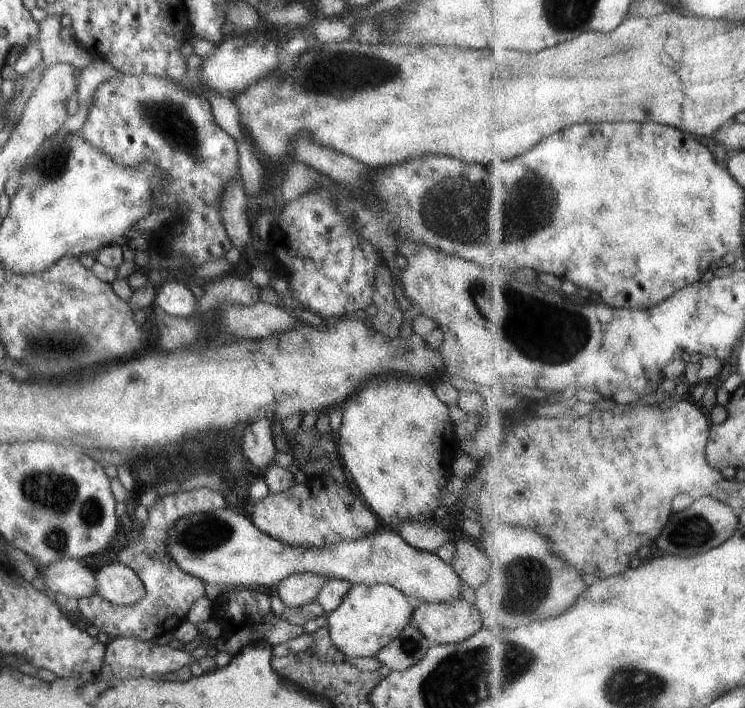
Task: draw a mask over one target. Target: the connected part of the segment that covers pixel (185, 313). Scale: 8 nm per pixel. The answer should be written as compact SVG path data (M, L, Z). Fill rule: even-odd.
M170 280L157 285L154 307L170 316L187 318L196 312L196 298L182 282Z

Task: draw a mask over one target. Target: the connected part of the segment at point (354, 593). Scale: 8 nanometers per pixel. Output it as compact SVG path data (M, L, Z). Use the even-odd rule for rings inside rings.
M354 584L340 606L326 614L328 632L334 646L344 657L376 656L412 622L412 610L414 606L408 598L390 584Z

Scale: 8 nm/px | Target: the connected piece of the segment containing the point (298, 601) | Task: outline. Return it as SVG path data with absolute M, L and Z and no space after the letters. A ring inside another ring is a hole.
M300 572L284 578L282 582L277 584L276 594L280 596L280 600L288 606L288 608L298 608L309 602L317 600L322 586L326 584L328 576L318 576L316 572Z

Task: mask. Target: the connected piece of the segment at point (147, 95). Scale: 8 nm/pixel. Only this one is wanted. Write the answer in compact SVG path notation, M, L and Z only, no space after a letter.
M119 73L116 78L104 82L96 92L94 100L89 106L89 113L84 122L80 134L84 140L88 140L96 150L110 156L116 164L124 164L128 168L150 162L164 174L164 188L156 194L151 213L157 213L161 209L173 210L173 215L168 222L175 220L179 227L178 234L168 236L168 240L160 238L156 233L155 238L162 244L166 244L169 251L178 252L180 256L186 256L194 268L202 264L226 256L226 252L233 246L226 228L220 220L220 198L224 192L224 186L240 176L238 170L238 148L232 140L232 136L222 130L214 122L210 103L199 96L190 94L180 86L176 79L168 76L150 76L150 74L127 75Z

